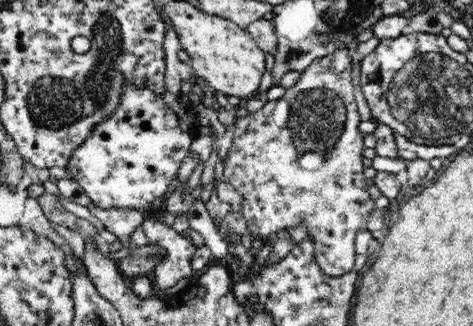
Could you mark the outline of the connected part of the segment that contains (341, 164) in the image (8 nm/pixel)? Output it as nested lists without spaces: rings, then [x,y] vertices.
[[[348,48],[338,49],[336,52],[316,58],[308,68],[305,68],[298,79],[298,84],[293,88],[286,89],[286,94],[280,100],[267,101],[264,106],[256,111],[248,113],[247,116],[241,119],[234,120],[234,136],[232,139],[231,149],[227,156],[225,164],[224,177],[226,182],[230,183],[242,195],[241,213],[247,220],[247,228],[253,237],[269,238],[271,234],[281,235],[284,230],[293,230],[294,227],[300,224],[300,220],[308,228],[309,238],[313,244],[313,253],[315,261],[319,264],[324,274],[331,277],[339,277],[349,273],[355,264],[355,238],[367,226],[370,214],[376,209],[374,204],[374,191],[367,193],[364,184],[366,179],[362,174],[362,151],[365,149],[364,136],[365,134],[358,129],[361,116],[358,110],[358,105],[355,100],[354,86],[352,82],[352,64],[350,50]]]

